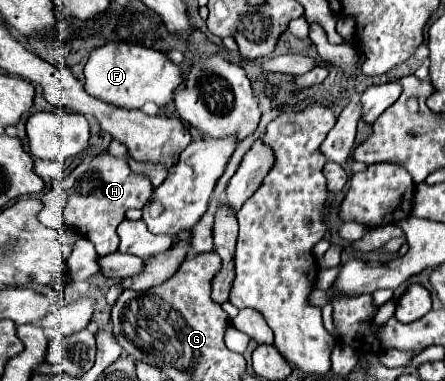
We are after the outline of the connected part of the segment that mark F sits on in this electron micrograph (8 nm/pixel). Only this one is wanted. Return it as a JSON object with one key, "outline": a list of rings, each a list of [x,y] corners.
{"outline":[[[110,42],[92,50],[90,60],[84,66],[84,78],[84,88],[90,96],[126,110],[142,108],[146,100],[152,100],[158,108],[164,108],[174,100],[176,88],[184,82],[180,66],[174,64],[166,54],[124,42]]]}

